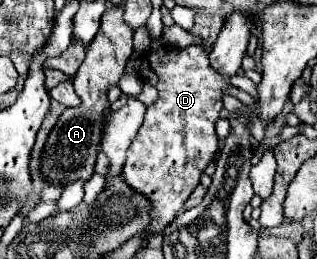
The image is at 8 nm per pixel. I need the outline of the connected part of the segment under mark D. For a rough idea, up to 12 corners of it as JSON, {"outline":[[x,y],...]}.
{"outline":[[190,45],[142,61],[160,93],[126,183],[162,233],[216,155],[228,81]]}

